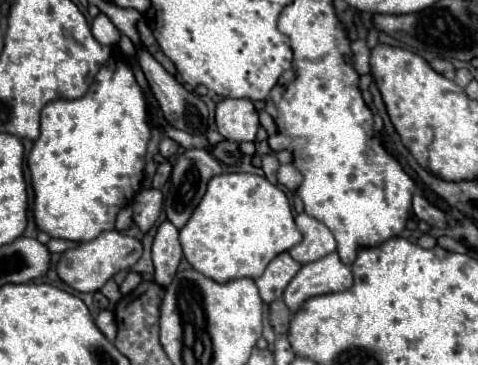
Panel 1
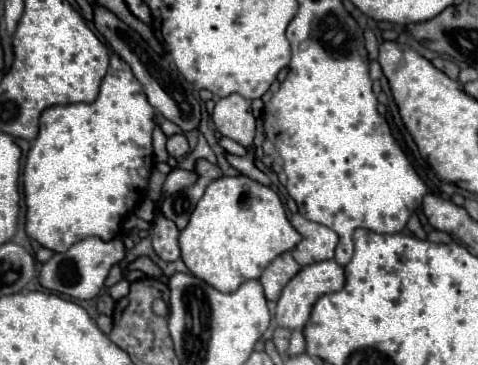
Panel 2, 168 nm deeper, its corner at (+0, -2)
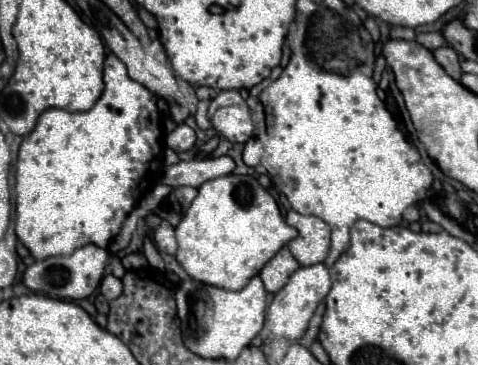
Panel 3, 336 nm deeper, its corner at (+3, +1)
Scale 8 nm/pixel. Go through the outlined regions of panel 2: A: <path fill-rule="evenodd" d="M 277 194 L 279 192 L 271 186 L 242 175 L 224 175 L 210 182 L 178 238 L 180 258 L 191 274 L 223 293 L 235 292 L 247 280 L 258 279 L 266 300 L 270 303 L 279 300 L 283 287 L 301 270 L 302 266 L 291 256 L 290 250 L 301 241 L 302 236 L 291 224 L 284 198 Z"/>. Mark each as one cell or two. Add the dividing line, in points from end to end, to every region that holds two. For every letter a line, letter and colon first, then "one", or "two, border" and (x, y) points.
A: two, border (289, 252), (281, 253), (260, 274), (258, 279)

